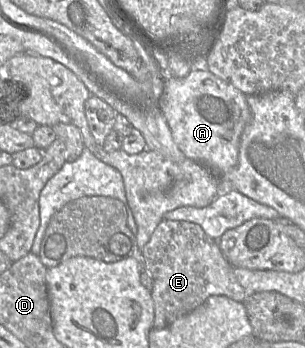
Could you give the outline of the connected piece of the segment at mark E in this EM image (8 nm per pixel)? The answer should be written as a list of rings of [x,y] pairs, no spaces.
[[[163,219],[143,248],[145,268],[153,279],[154,328],[165,328],[202,305],[210,296],[225,296],[237,302],[246,299],[234,267],[222,254],[218,241],[188,221]]]

